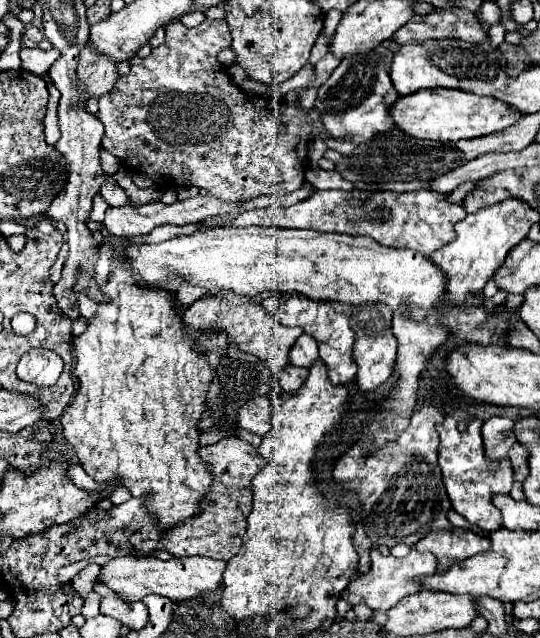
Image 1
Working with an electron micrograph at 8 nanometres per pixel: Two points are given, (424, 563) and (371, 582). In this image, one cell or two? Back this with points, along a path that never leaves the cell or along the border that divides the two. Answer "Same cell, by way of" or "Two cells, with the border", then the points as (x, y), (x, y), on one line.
Same cell, by way of (399, 576)

